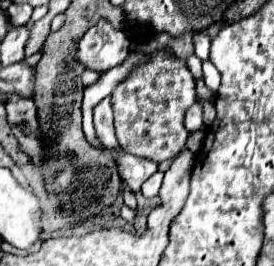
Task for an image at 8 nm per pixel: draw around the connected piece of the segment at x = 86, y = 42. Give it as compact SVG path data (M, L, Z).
M100 19L78 43L78 59L86 65L82 83L86 87L96 83L100 73L120 65L128 53L130 41L126 39L126 33L116 29L108 19Z

